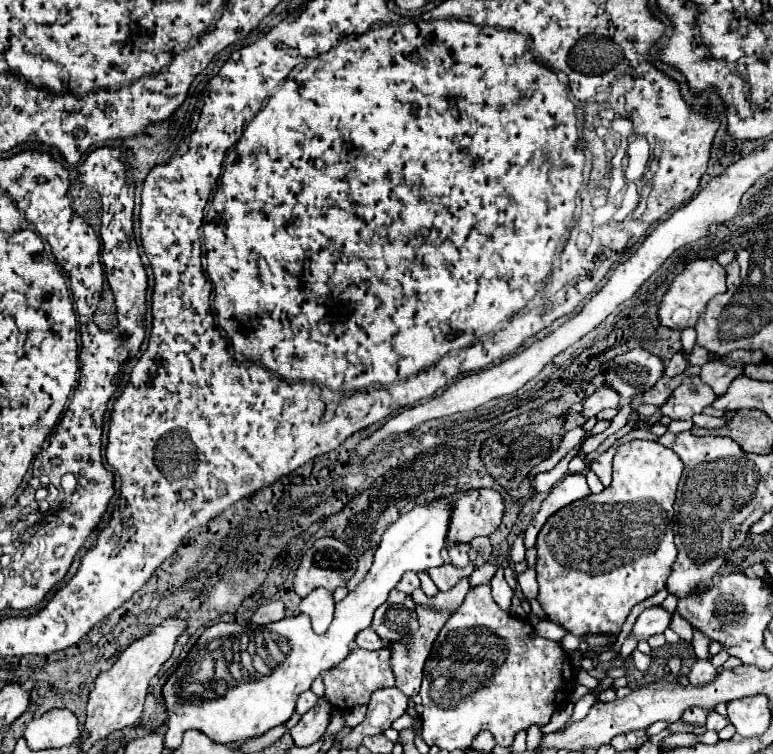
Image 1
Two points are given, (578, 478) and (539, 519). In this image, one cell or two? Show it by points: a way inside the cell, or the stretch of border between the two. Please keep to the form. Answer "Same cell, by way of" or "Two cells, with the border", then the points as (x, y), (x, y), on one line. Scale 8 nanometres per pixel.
Same cell, by way of (561, 499)

